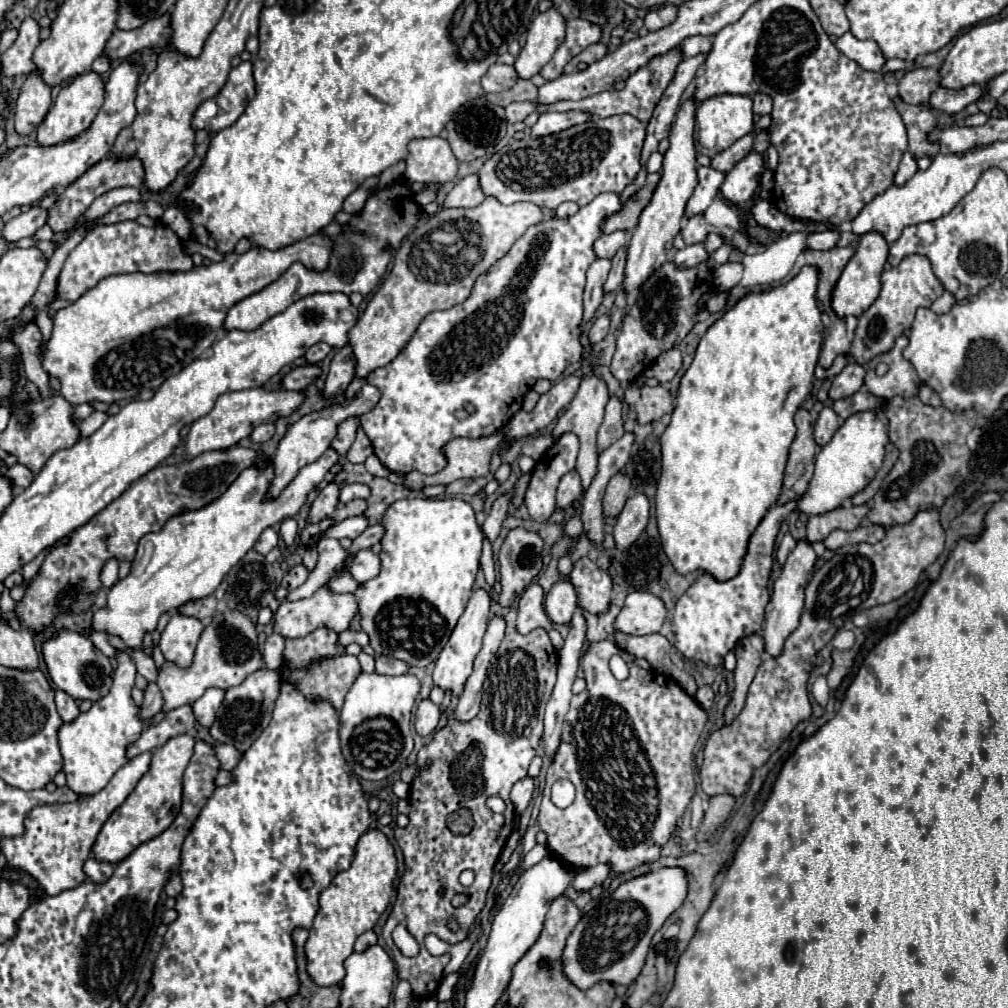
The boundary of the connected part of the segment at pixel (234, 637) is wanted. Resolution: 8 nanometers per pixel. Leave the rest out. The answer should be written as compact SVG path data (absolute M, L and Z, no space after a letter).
M229 609L225 613L213 615L211 623L203 629L193 663L189 667L179 667L173 661L165 661L163 667L157 673L157 685L163 693L163 711L177 709L185 703L191 703L189 699L197 701L207 689L229 689L233 685L239 685L251 675L253 671L263 667L261 653L257 649L257 631L255 623L241 611Z

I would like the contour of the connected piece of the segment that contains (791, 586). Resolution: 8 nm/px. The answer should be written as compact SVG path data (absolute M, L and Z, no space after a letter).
M807 539L797 541L797 547L789 553L783 571L779 575L779 579L773 583L773 597L765 609L765 627L763 627L763 639L765 639L765 649L777 657L781 653L781 647L785 643L785 639L789 637L789 633L797 627L799 617L801 617L801 609L803 609L803 599L805 599L805 585L811 579L813 567L817 561L817 553L813 551L811 543Z

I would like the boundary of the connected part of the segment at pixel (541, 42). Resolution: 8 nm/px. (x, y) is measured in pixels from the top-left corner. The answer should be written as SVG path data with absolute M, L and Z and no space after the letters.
M551 7L533 19L527 31L527 43L515 61L521 79L531 79L553 57L555 49L565 41L565 27L567 21L557 7Z

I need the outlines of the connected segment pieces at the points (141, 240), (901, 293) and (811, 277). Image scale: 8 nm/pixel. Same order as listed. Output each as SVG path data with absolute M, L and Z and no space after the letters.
M119 221L111 225L95 225L83 237L83 241L69 253L57 283L57 299L77 301L89 287L95 287L97 281L117 273L133 271L189 271L193 267L191 255L185 253L185 243L167 227L143 227L137 221Z
M909 255L905 257L897 267L885 269L881 275L881 293L875 299L875 303L859 317L859 325L855 329L855 339L851 345L849 355L865 365L869 363L873 357L887 353L895 339L911 327L915 311L919 307L931 307L931 303L943 295L943 285L941 281L935 277L933 269L931 269L931 261L923 255Z
M805 265L791 281L785 285L773 287L769 291L761 293L747 293L741 297L731 309L727 309L701 337L695 359L691 367L685 371L679 383L679 393L677 393L677 405L671 415L671 423L667 425L665 433L661 435L661 461L663 461L663 471L661 479L657 485L657 497L655 497L655 507L657 507L657 523L659 523L659 533L663 541L663 549L669 555L669 561L677 571L681 573L691 573L691 571L709 571L717 579L731 579L737 575L741 569L741 559L745 555L745 547L749 543L749 535L753 535L757 523L763 519L767 513L769 505L777 501L781 487L783 487L783 471L787 463L787 453L789 445L795 439L795 423L793 415L799 409L799 405L805 401L809 391L813 389L813 371L819 359L821 343L823 343L823 323L821 323L821 311L817 303L817 283L819 283L819 271L813 265Z

